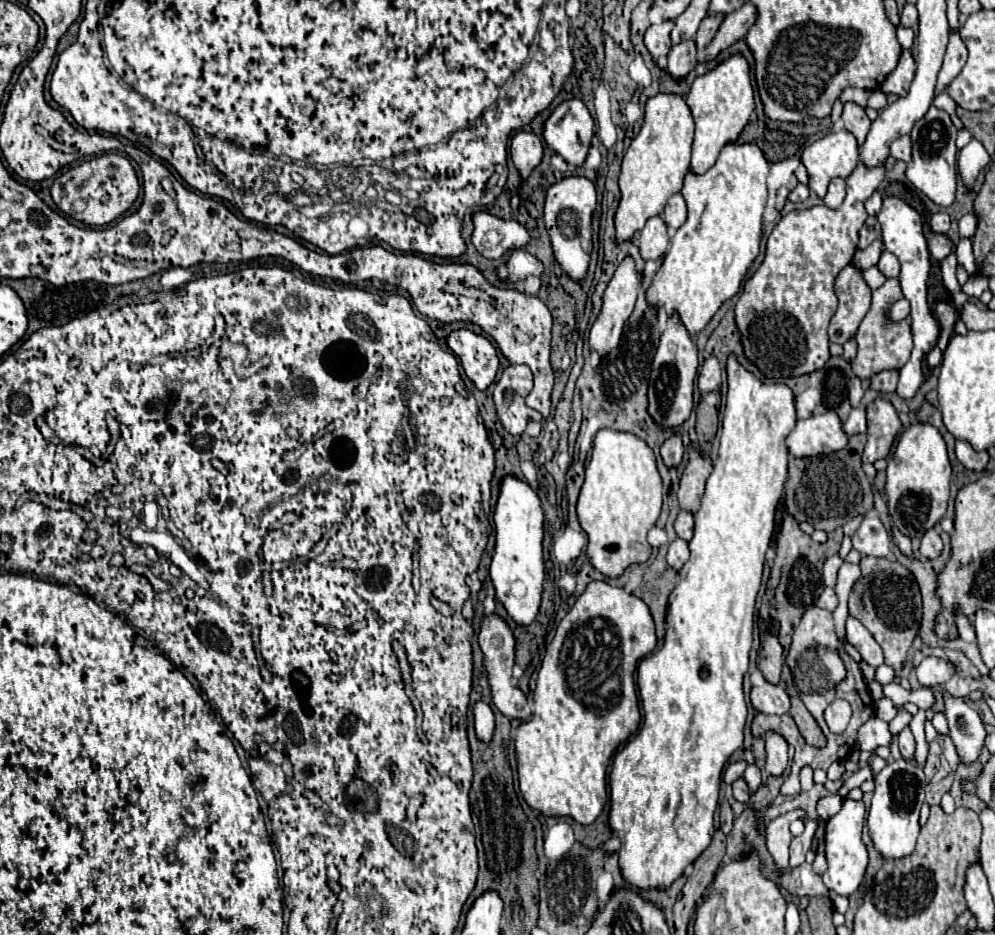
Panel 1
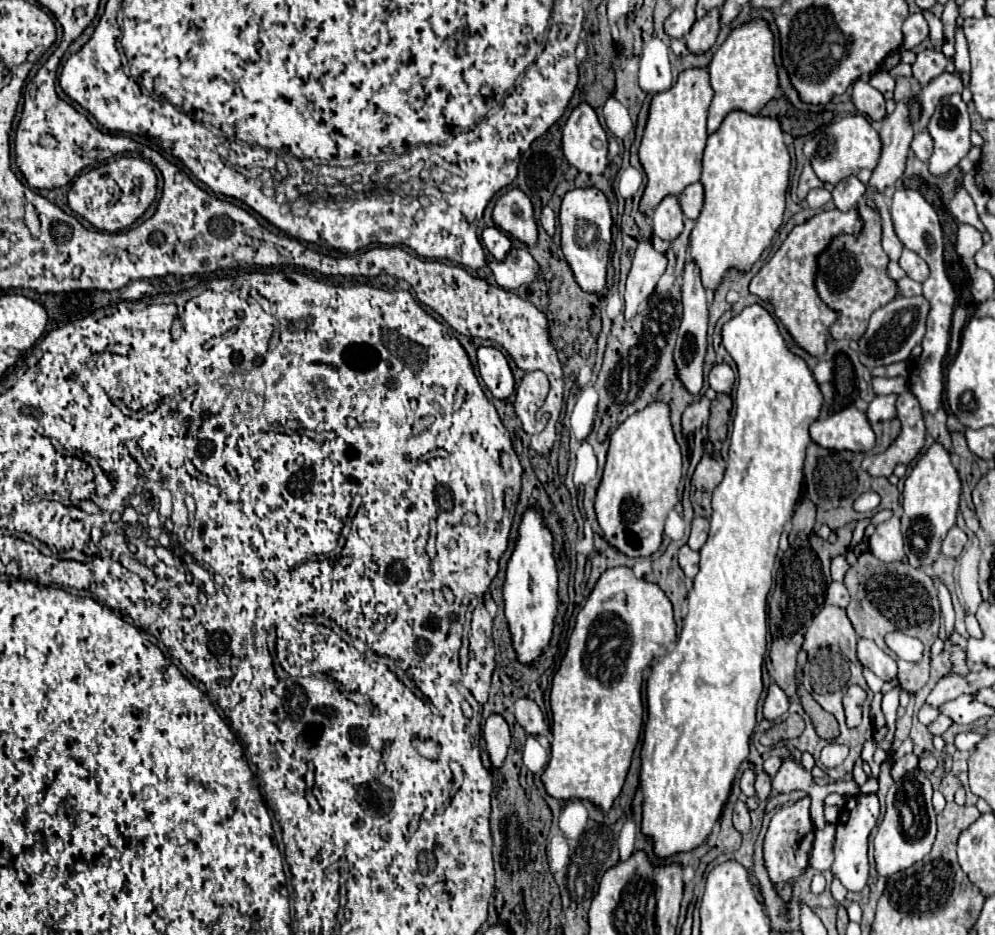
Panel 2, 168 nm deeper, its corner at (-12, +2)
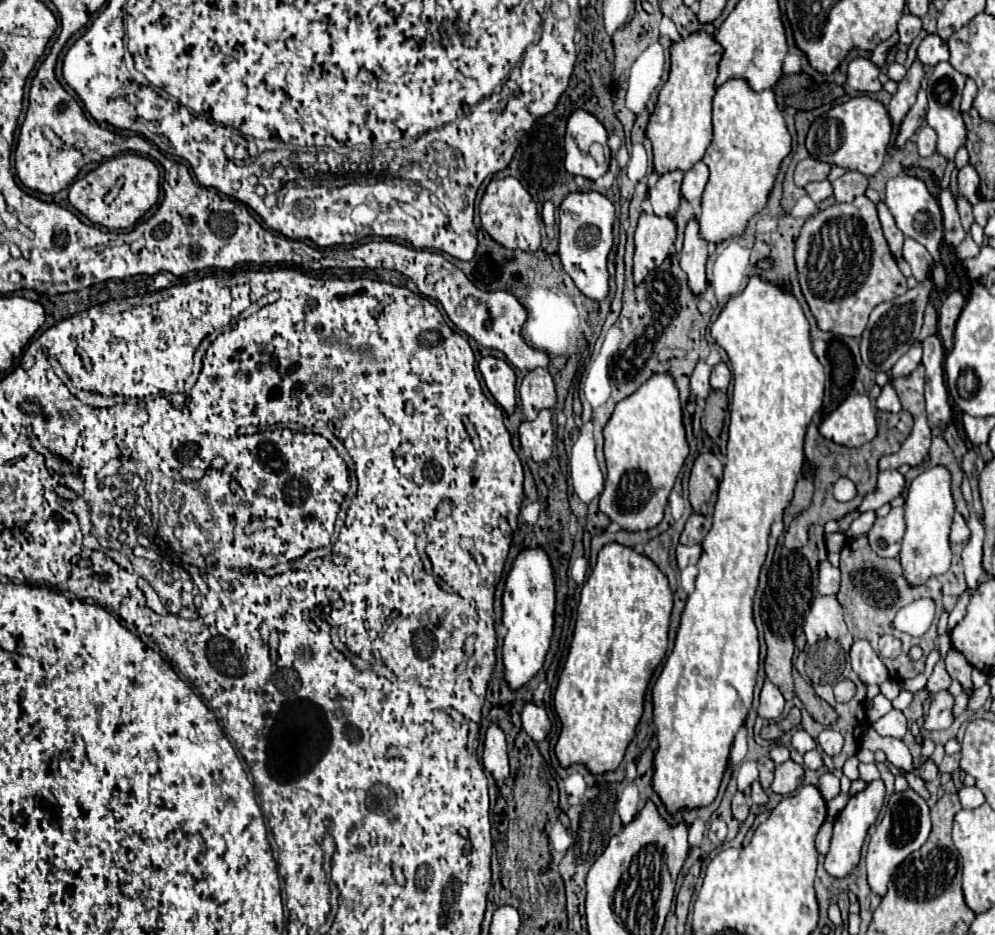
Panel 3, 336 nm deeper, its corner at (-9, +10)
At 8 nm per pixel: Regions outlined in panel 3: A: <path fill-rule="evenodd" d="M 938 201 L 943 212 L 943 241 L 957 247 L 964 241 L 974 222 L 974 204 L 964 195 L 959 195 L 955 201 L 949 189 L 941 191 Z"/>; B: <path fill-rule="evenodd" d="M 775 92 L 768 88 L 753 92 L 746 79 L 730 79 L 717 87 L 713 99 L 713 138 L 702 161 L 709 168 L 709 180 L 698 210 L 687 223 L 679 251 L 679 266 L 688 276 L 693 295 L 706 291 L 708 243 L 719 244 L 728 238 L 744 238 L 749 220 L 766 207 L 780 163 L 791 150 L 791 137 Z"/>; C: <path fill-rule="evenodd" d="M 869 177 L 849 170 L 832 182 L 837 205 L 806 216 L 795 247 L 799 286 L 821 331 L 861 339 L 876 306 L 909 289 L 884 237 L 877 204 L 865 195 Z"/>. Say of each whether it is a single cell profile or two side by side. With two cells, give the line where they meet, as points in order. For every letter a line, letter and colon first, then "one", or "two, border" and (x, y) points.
A: two, border (957, 201), (957, 214), (961, 226), (966, 233)
B: two, border (697, 215), (699, 233), (708, 242)
C: two, border (864, 195), (858, 195), (848, 202), (837, 203)

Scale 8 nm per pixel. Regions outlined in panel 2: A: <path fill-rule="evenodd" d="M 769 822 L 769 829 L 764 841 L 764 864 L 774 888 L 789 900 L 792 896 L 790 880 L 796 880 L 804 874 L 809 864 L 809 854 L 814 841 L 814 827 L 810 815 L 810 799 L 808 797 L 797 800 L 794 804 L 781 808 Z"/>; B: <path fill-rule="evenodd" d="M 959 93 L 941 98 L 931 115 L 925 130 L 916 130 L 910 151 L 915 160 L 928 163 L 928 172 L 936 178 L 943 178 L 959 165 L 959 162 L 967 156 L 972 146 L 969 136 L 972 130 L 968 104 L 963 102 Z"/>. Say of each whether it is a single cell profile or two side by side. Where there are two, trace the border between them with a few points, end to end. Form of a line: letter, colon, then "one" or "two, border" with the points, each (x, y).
A: one
B: two, border (926, 128), (933, 143), (932, 153), (927, 160), (928, 162)

